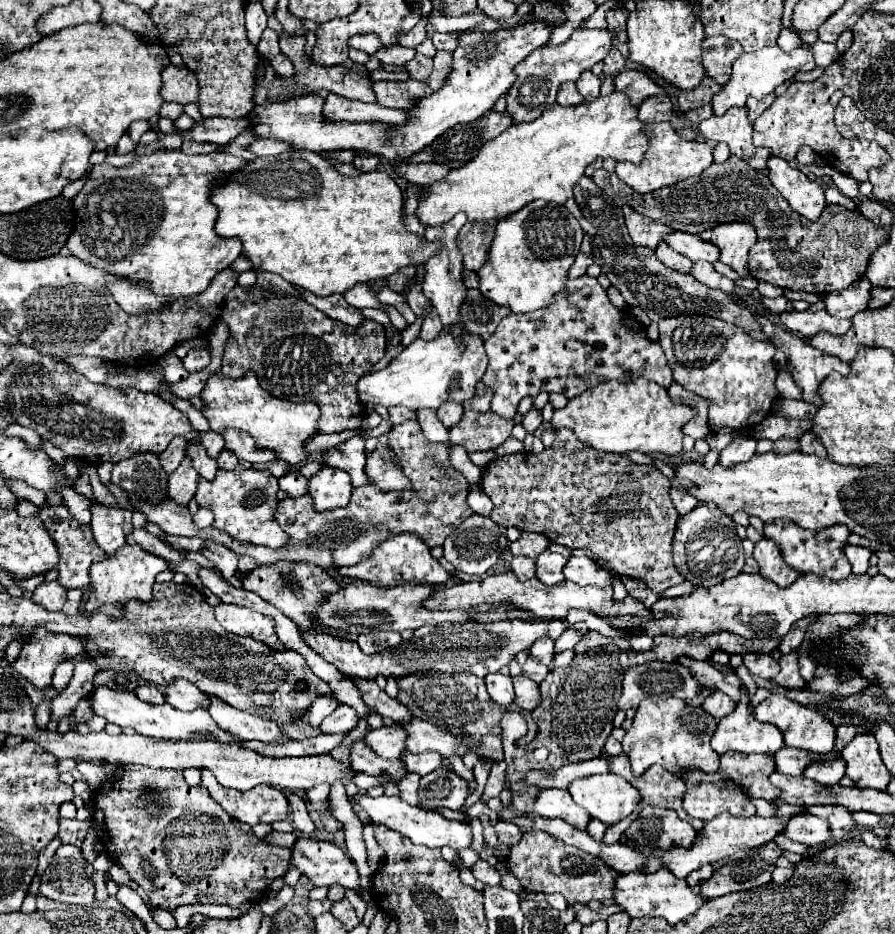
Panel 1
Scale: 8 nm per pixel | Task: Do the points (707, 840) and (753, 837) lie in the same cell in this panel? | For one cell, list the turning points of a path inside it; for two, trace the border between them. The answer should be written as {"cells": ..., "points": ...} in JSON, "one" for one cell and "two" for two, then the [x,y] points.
{"cells":"one","points":[[730,840]]}

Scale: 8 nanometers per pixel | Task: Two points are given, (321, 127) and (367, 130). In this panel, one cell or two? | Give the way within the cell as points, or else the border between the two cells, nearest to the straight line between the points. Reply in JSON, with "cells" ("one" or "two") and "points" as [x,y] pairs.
{"cells":"one","points":[[344,130]]}

